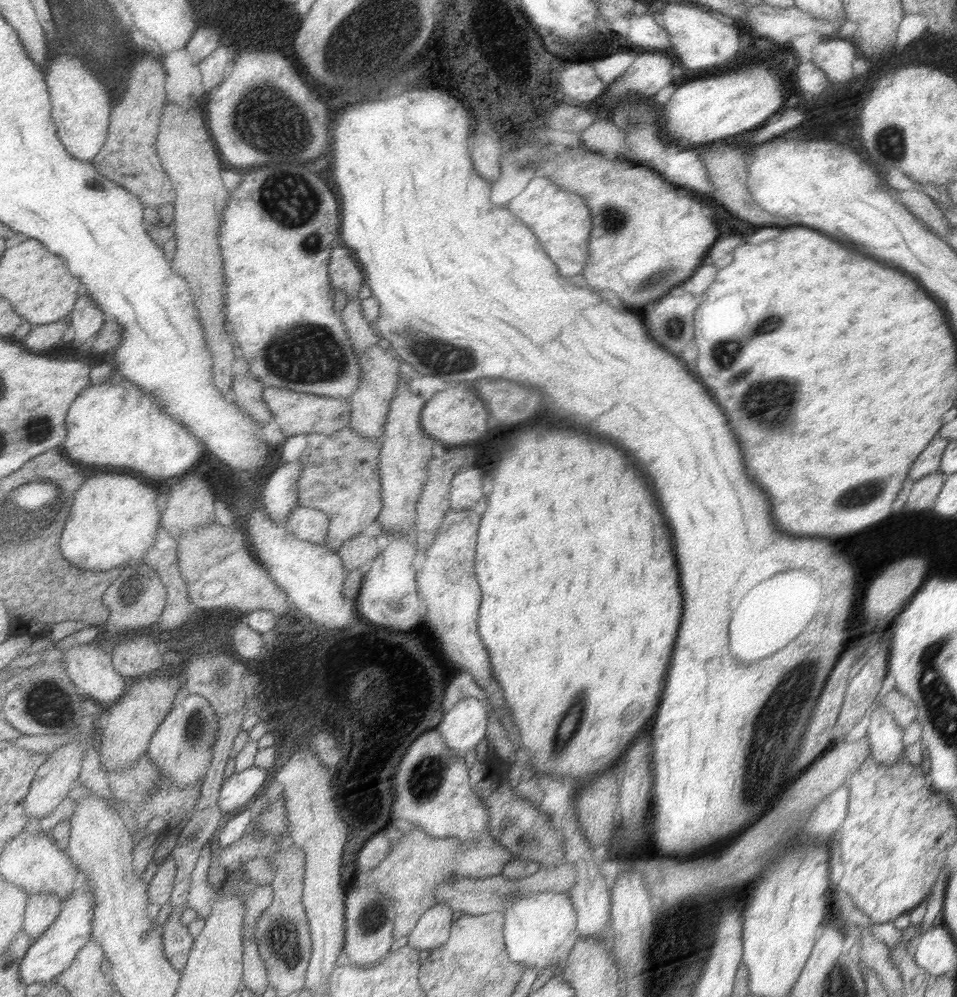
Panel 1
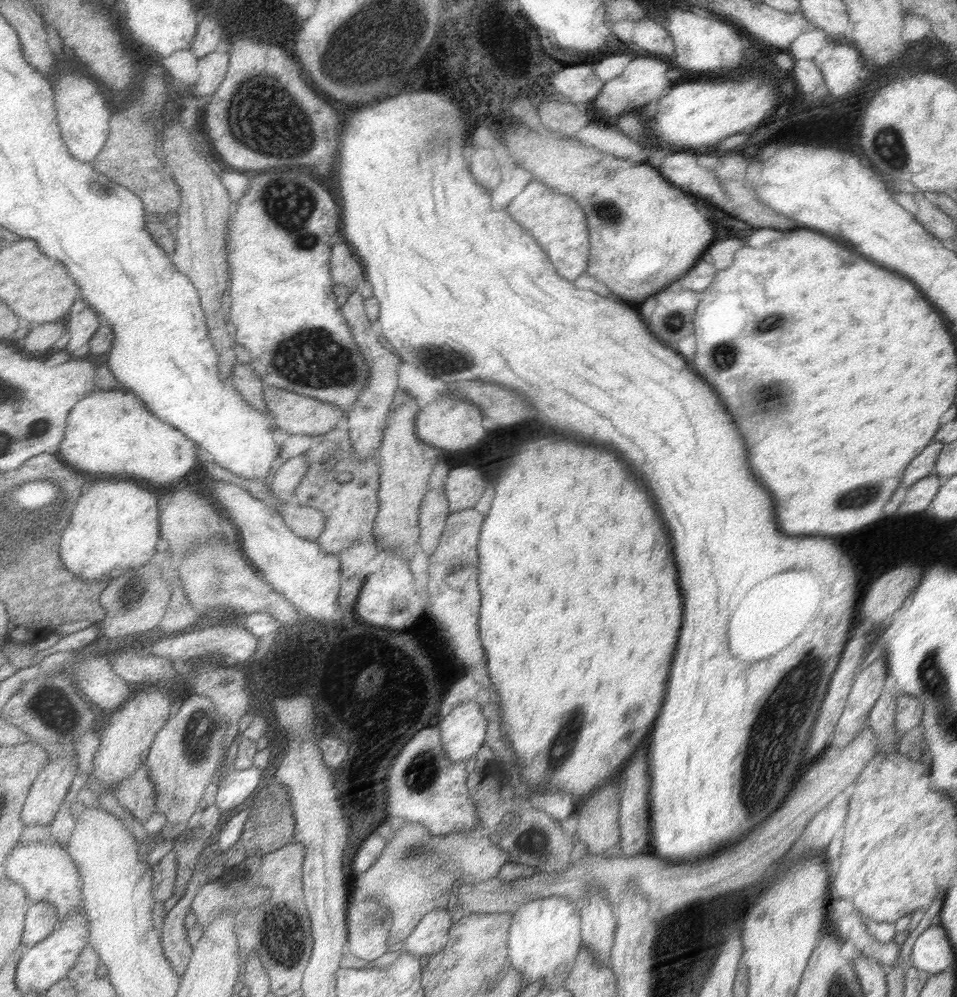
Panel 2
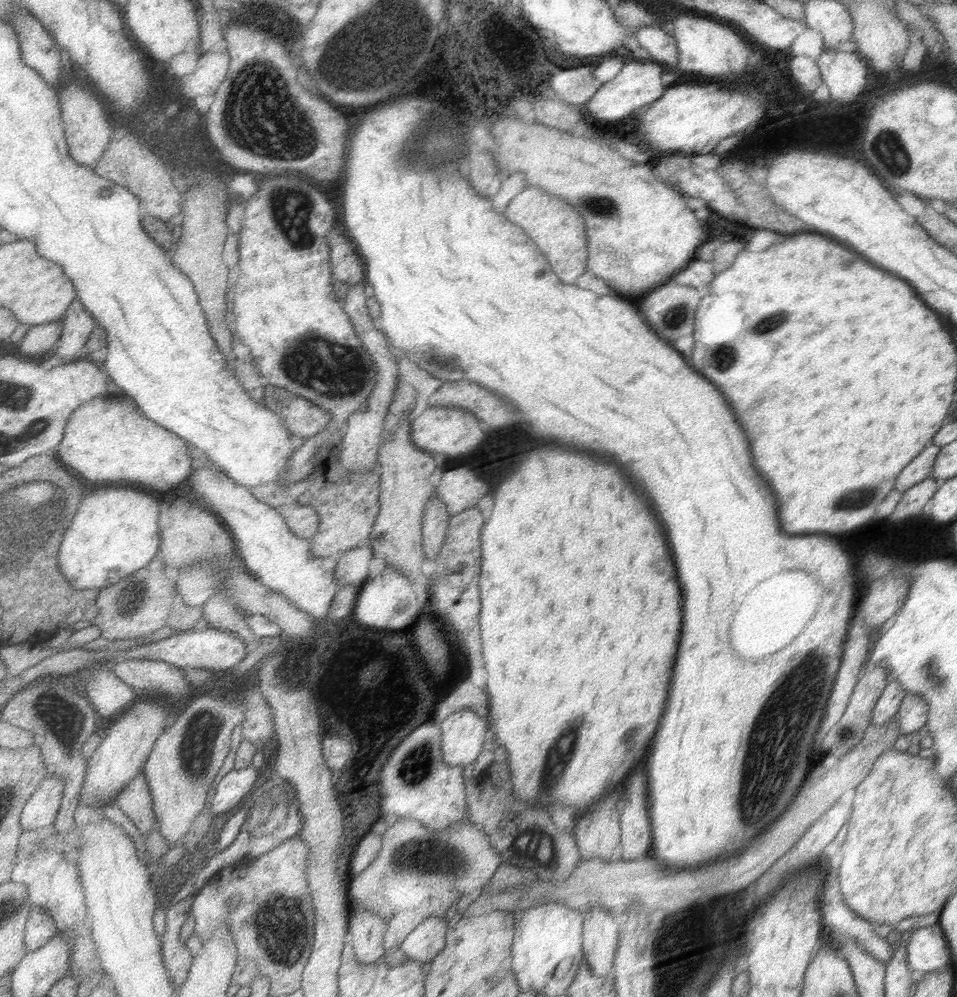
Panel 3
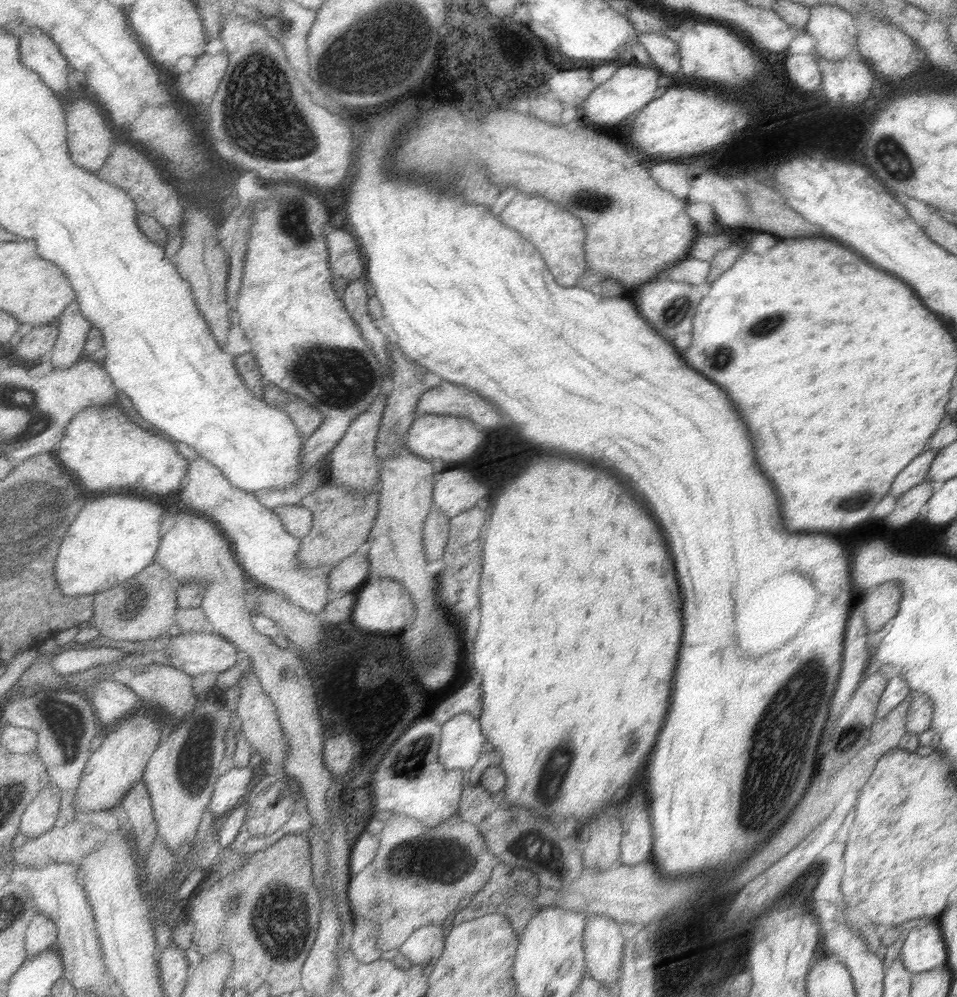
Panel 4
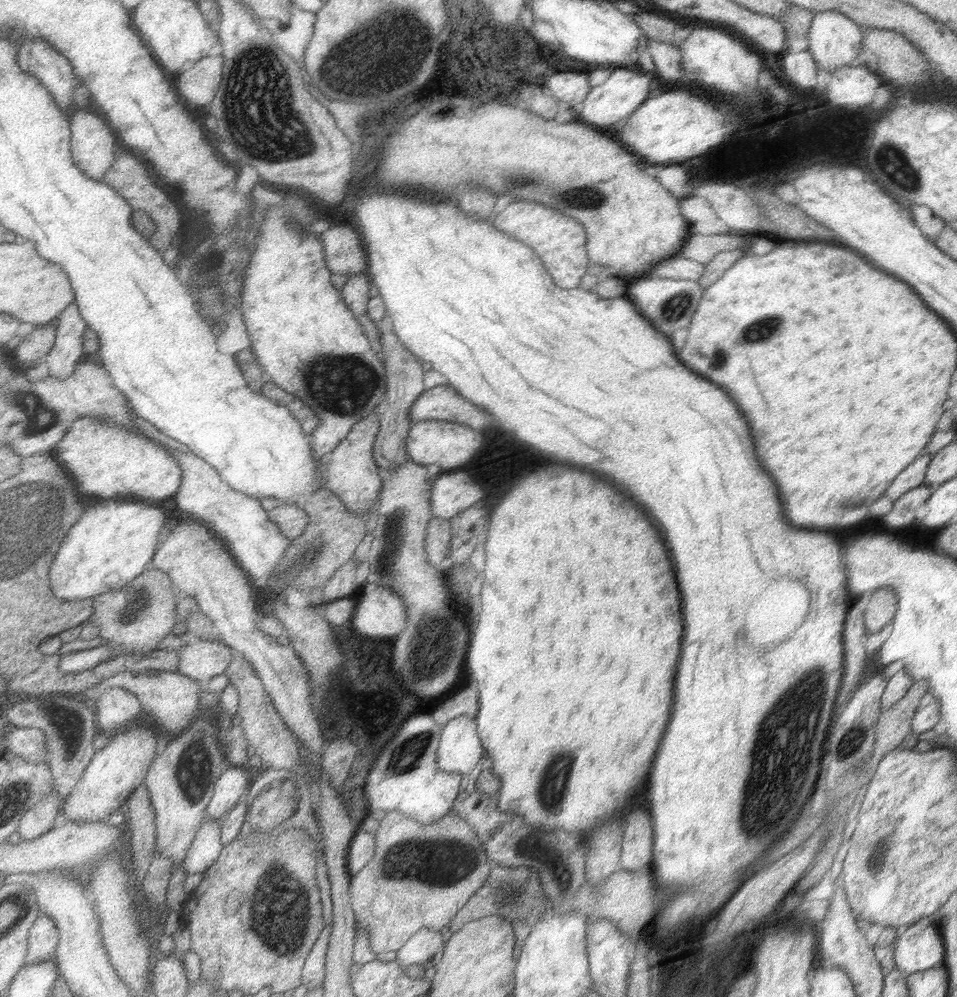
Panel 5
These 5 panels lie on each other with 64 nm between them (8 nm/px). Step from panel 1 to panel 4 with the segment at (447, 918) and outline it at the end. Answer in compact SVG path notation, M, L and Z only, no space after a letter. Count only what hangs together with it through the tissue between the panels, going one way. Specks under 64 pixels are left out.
M433 920L431 924L419 928L409 940L407 944L403 944L401 952L407 958L409 964L419 964L419 966L435 966L439 962L439 958L445 954L447 948L447 936L445 936L445 928L435 926Z

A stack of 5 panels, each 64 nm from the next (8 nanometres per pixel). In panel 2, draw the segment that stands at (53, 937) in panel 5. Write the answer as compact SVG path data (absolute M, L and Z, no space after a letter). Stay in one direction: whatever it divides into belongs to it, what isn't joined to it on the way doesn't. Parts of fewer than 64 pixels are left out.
M47 900L33 902L29 908L23 940L29 944L29 948L37 948L37 944L41 944L45 938L49 938L55 932L59 922L61 922L59 908L55 904Z

